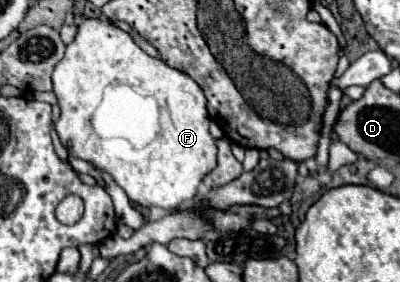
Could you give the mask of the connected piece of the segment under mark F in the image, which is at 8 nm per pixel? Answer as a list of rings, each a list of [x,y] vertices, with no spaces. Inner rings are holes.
[[[82,19],[78,25],[78,33],[74,37],[74,41],[66,47],[66,55],[62,57],[62,61],[56,65],[54,75],[52,75],[52,83],[54,83],[54,93],[58,97],[58,105],[60,105],[60,119],[56,123],[56,131],[60,135],[62,145],[76,157],[92,163],[94,167],[110,173],[114,177],[114,181],[126,191],[126,195],[130,195],[130,201],[140,203],[140,205],[156,205],[156,207],[164,207],[164,209],[176,209],[180,207],[184,201],[194,199],[194,195],[198,193],[198,185],[202,183],[202,177],[214,169],[216,163],[216,139],[210,135],[208,125],[210,125],[210,117],[206,111],[206,97],[202,93],[202,89],[198,87],[198,83],[188,77],[186,73],[168,67],[162,59],[154,59],[150,55],[146,55],[130,37],[130,33],[118,29],[112,21],[108,19]]]

